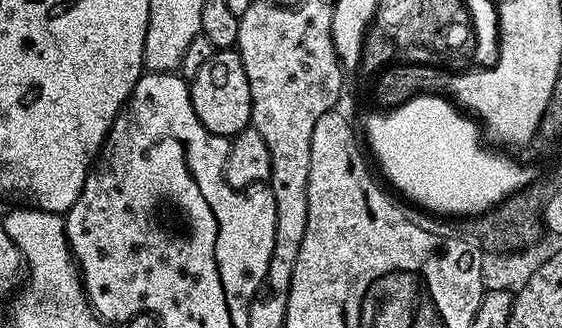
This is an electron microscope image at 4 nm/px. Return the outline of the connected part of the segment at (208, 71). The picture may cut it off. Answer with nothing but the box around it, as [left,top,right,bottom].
[188,48,251,139]

